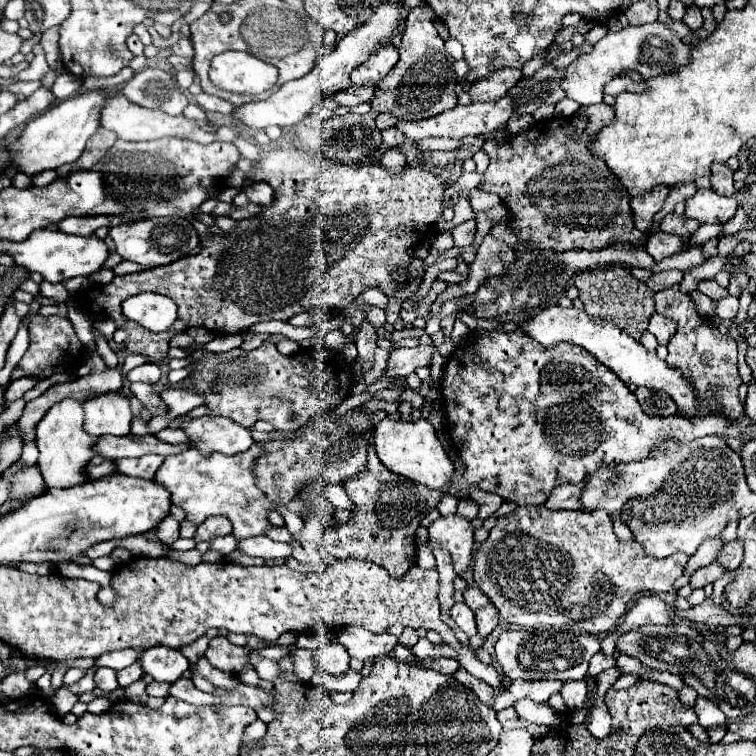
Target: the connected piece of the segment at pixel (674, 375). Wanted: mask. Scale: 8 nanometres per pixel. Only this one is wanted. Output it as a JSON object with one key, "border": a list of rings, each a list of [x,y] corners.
{"border":[[[548,306],[544,310],[532,314],[528,320],[518,322],[518,328],[526,336],[538,340],[546,348],[556,346],[558,342],[578,344],[584,350],[588,350],[600,364],[604,364],[614,374],[618,374],[622,382],[634,384],[634,386],[646,386],[646,388],[652,388],[652,390],[664,390],[664,392],[668,392],[672,396],[676,406],[680,410],[686,410],[688,414],[702,414],[704,412],[704,408],[696,402],[690,384],[682,378],[682,374],[678,374],[678,370],[668,368],[668,364],[664,360],[660,360],[652,352],[646,352],[640,342],[630,338],[624,330],[616,328],[608,320],[600,320],[596,316],[588,316],[584,310],[576,310],[574,306],[570,306],[570,308]]]}

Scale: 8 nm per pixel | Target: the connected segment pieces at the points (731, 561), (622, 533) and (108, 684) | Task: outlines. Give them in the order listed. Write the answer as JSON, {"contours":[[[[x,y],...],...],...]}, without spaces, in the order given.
{"contours":[[[[738,540],[726,542],[718,556],[718,562],[722,562],[722,566],[726,570],[736,570],[742,564],[742,542],[738,542]]],[[[614,520],[614,534],[618,536],[620,542],[632,542],[634,540],[630,528],[624,522],[620,522],[620,520]]],[[[98,668],[96,674],[94,674],[94,682],[96,682],[96,688],[100,688],[104,692],[116,690],[118,688],[116,670],[112,670],[112,668]]]]}

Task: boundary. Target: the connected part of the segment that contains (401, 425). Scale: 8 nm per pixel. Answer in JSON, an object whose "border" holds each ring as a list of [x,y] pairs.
{"border":[[[386,416],[374,426],[374,448],[388,470],[446,494],[446,484],[450,482],[454,466],[446,456],[434,426],[426,418],[420,418],[418,422],[400,422],[392,416]]]}

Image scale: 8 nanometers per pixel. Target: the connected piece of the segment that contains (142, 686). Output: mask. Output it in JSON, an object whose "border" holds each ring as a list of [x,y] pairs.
{"border":[[[140,678],[138,682],[132,682],[126,690],[126,698],[134,704],[146,704],[148,702],[148,694],[146,694],[146,682]]]}

